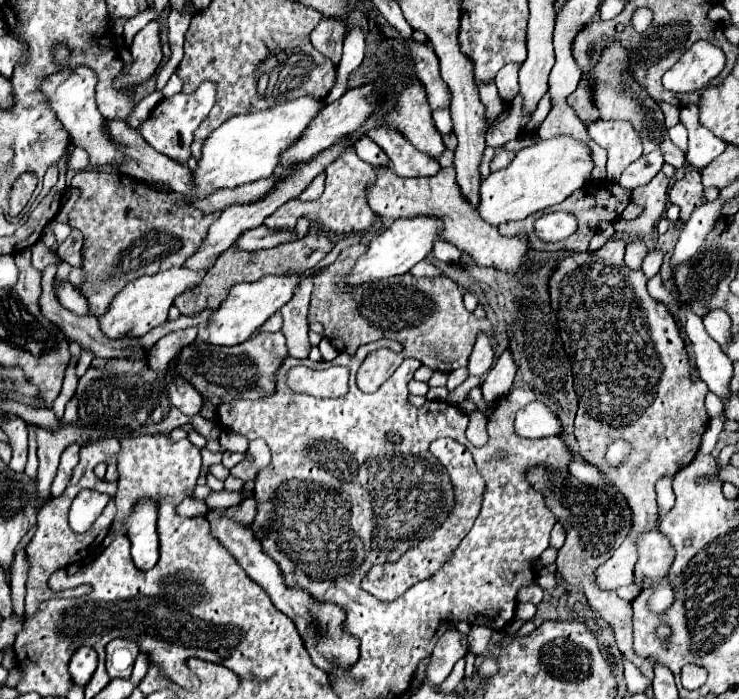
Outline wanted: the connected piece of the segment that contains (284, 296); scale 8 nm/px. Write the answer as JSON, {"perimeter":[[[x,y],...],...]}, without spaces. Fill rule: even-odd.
{"perimeter":[[[266,276],[252,284],[234,284],[228,298],[214,310],[206,322],[206,342],[214,346],[236,346],[246,342],[274,312],[290,302],[300,276]]]}

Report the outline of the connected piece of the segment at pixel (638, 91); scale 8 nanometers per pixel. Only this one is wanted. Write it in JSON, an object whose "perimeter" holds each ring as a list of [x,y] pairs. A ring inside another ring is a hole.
{"perimeter":[[[612,44],[608,50],[604,50],[598,66],[592,70],[592,78],[594,78],[594,106],[600,112],[602,120],[628,120],[634,124],[634,128],[640,132],[642,136],[642,144],[644,144],[644,154],[652,152],[652,150],[662,150],[664,158],[668,164],[672,164],[674,168],[684,168],[686,166],[686,154],[672,144],[668,130],[664,128],[664,116],[660,110],[660,104],[656,100],[652,100],[644,88],[640,88],[640,84],[632,82],[630,72],[628,72],[628,52],[624,52],[624,48],[620,48],[620,44]],[[622,70],[624,70],[624,86],[622,86]]]}

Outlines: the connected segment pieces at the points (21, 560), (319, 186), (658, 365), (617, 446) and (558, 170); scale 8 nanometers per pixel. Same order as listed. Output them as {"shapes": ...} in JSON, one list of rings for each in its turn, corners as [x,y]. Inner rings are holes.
{"shapes":[[[[18,550],[16,558],[12,562],[12,598],[14,598],[14,612],[24,612],[24,582],[26,582],[26,556],[24,556],[24,550]]],[[[318,174],[318,176],[310,182],[310,186],[308,186],[298,198],[304,200],[304,202],[308,202],[308,200],[316,200],[316,198],[324,192],[324,178],[326,178],[326,174]]],[[[614,238],[614,240],[608,240],[600,250],[596,252],[566,252],[562,258],[556,260],[556,266],[554,266],[554,272],[548,280],[548,290],[550,290],[550,306],[552,310],[556,312],[556,318],[558,318],[558,326],[560,326],[560,338],[564,342],[564,350],[566,354],[570,356],[570,362],[572,362],[572,374],[574,374],[574,380],[576,380],[576,394],[578,394],[578,414],[576,414],[576,422],[574,422],[574,436],[578,440],[578,446],[580,446],[580,456],[584,458],[590,464],[598,466],[608,478],[610,478],[611,484],[614,484],[618,488],[620,494],[626,498],[630,510],[632,510],[632,534],[636,538],[636,546],[638,546],[638,562],[636,562],[636,568],[634,568],[634,582],[640,586],[640,590],[646,590],[646,588],[652,588],[652,596],[648,598],[648,608],[650,612],[654,614],[664,614],[672,602],[674,602],[674,592],[672,592],[672,586],[668,582],[668,570],[672,566],[672,560],[674,560],[674,548],[670,544],[670,540],[660,532],[658,528],[658,520],[660,520],[660,512],[658,512],[658,502],[656,502],[656,482],[664,476],[674,476],[678,470],[682,470],[684,466],[688,466],[698,448],[700,448],[700,440],[702,440],[702,434],[706,432],[706,426],[708,426],[708,414],[706,414],[706,408],[704,408],[704,398],[706,398],[706,384],[702,380],[694,380],[692,378],[692,372],[690,372],[690,364],[688,364],[688,354],[684,350],[684,342],[680,338],[680,332],[678,332],[678,326],[672,318],[672,314],[668,312],[668,308],[654,300],[648,290],[646,290],[646,276],[642,270],[630,270],[624,262],[624,240],[620,238]],[[614,440],[626,440],[630,446],[632,446],[632,452],[629,455],[628,461],[624,462],[620,466],[610,466],[607,464],[607,459],[604,454],[608,450],[608,446],[614,442]]],[[[614,442],[614,444],[610,446],[610,450],[608,450],[608,460],[610,460],[612,464],[618,464],[620,460],[624,460],[624,456],[628,456],[628,452],[630,452],[628,444],[624,444],[624,442]]],[[[556,136],[552,140],[540,140],[538,144],[516,152],[514,160],[498,172],[492,172],[480,186],[478,214],[484,222],[498,226],[502,222],[524,220],[526,216],[544,210],[548,206],[564,202],[566,196],[582,188],[592,180],[592,160],[588,148],[576,144],[570,136]]]]}

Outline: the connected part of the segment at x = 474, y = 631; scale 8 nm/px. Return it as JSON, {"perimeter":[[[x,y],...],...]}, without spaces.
{"perimeter":[[[470,626],[468,648],[474,654],[488,652],[488,648],[490,648],[490,636],[492,636],[492,630],[488,626]]]}

